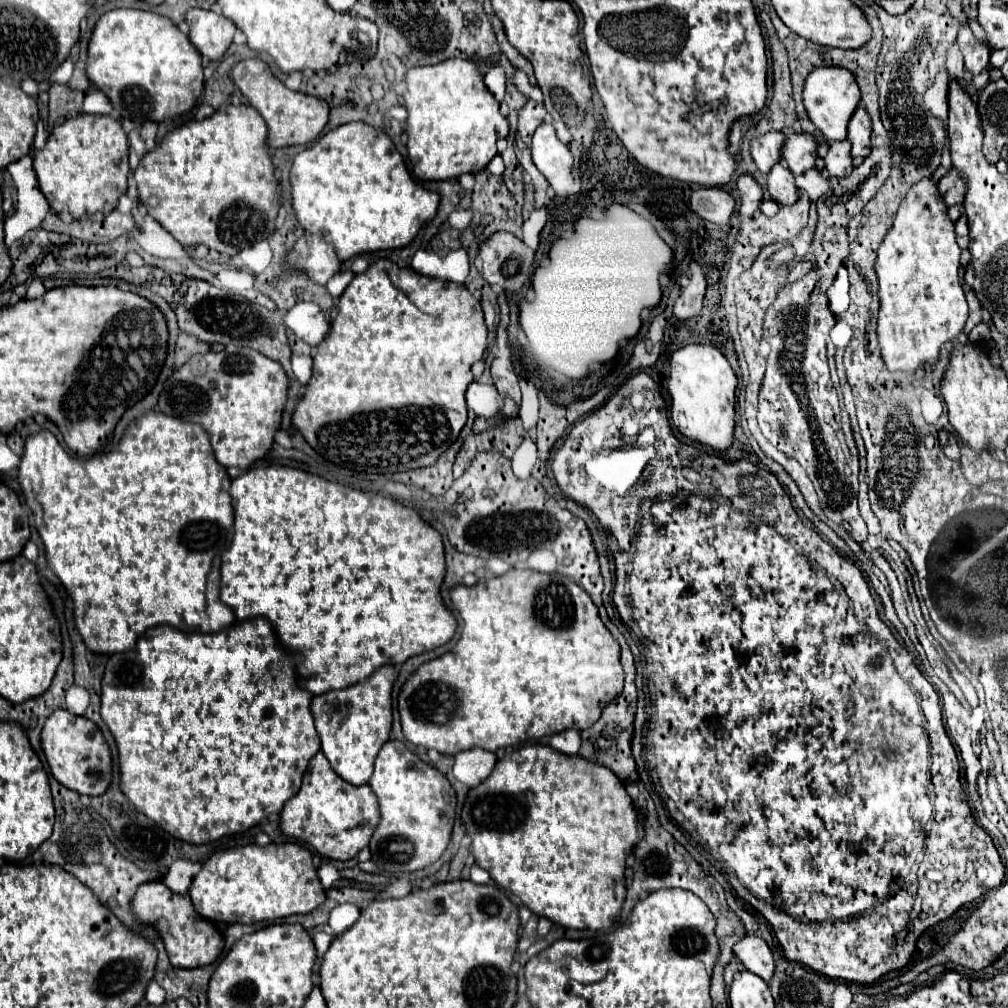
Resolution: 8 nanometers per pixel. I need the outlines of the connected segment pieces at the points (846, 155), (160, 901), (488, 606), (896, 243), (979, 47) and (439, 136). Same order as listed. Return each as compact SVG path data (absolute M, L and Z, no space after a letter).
M838 141L830 143L828 153L824 157L824 169L832 177L846 177L852 171L852 157L850 157L850 143Z
M160 881L156 883L142 883L134 895L134 899L130 901L130 907L132 907L132 913L136 919L144 921L144 923L152 923L162 941L164 941L164 947L168 951L168 957L170 957L170 963L174 967L182 967L182 969L194 969L194 967L202 967L202 965L210 965L222 951L224 947L224 939L220 935L220 931L206 919L202 919L188 895L178 895L174 891L170 891L166 885L162 885Z
M510 569L508 573L504 573L500 577L478 581L472 587L456 585L450 589L450 599L464 621L462 637L458 639L456 647L452 649L452 657L438 657L428 663L422 663L420 669L416 669L408 677L408 681L402 685L400 695L398 695L398 713L400 713L402 733L410 743L422 745L426 749L436 749L442 755L456 755L456 753L472 749L472 747L482 747L486 751L496 753L498 749L512 747L512 745L518 745L518 743L530 741L530 739L540 741L542 737L550 737L564 729L578 729L578 731L588 729L590 725L594 725L598 721L602 707L606 703L610 703L610 699L620 695L622 683L624 683L624 671L620 667L620 645L612 639L610 631L602 625L602 621L598 617L598 609L592 603L590 595L580 585L570 581L568 577L538 573L538 571L530 571L530 569Z
M930 179L914 185L906 199L900 205L900 211L888 229L874 263L878 275L878 297L880 297L880 313L878 313L878 343L882 361L888 371L916 373L922 367L932 367L940 361L940 349L946 341L958 339L968 319L968 303L964 291L960 287L958 277L960 265L960 247L954 237L954 223L946 215L946 205L942 203L936 185Z
M964 23L958 31L958 47L964 55L964 65L966 71L970 71L972 75L980 75L986 67L988 67L988 57L990 57L990 49L984 43L974 43L974 35L968 27L968 23Z
M446 59L438 65L430 67L412 67L406 77L406 93L404 107L408 111L406 133L408 133L408 159L412 163L412 171L420 181L446 181L456 179L464 173L478 173L486 169L486 165L496 157L496 141L506 137L508 121L500 115L498 101L488 93L478 67L468 59Z

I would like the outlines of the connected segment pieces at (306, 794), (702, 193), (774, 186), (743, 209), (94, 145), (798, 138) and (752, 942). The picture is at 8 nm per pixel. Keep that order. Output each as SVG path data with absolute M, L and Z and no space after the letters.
M318 753L310 759L302 777L300 791L284 805L280 813L280 829L284 835L312 845L320 855L346 861L358 855L370 841L378 823L378 799L368 785L350 785L342 781L326 763L326 757Z
M700 187L692 191L690 209L704 221L726 225L734 211L734 199L718 187Z
M776 163L768 171L766 181L768 181L768 193L778 205L792 205L796 201L798 187L794 185L794 175L786 167Z
M740 175L736 181L736 191L740 193L738 213L744 217L750 217L762 201L762 187L750 175Z
M80 113L58 123L44 149L34 151L34 171L54 213L70 213L72 219L82 219L94 213L110 213L116 201L126 191L128 179L128 139L118 119L108 115Z
M794 133L786 135L782 149L780 149L780 161L794 173L802 175L804 171L814 167L816 161L816 141L808 133Z
M744 935L736 945L734 945L734 957L750 971L760 975L764 981L768 981L774 973L774 959L772 951L766 945L764 939L756 935Z

